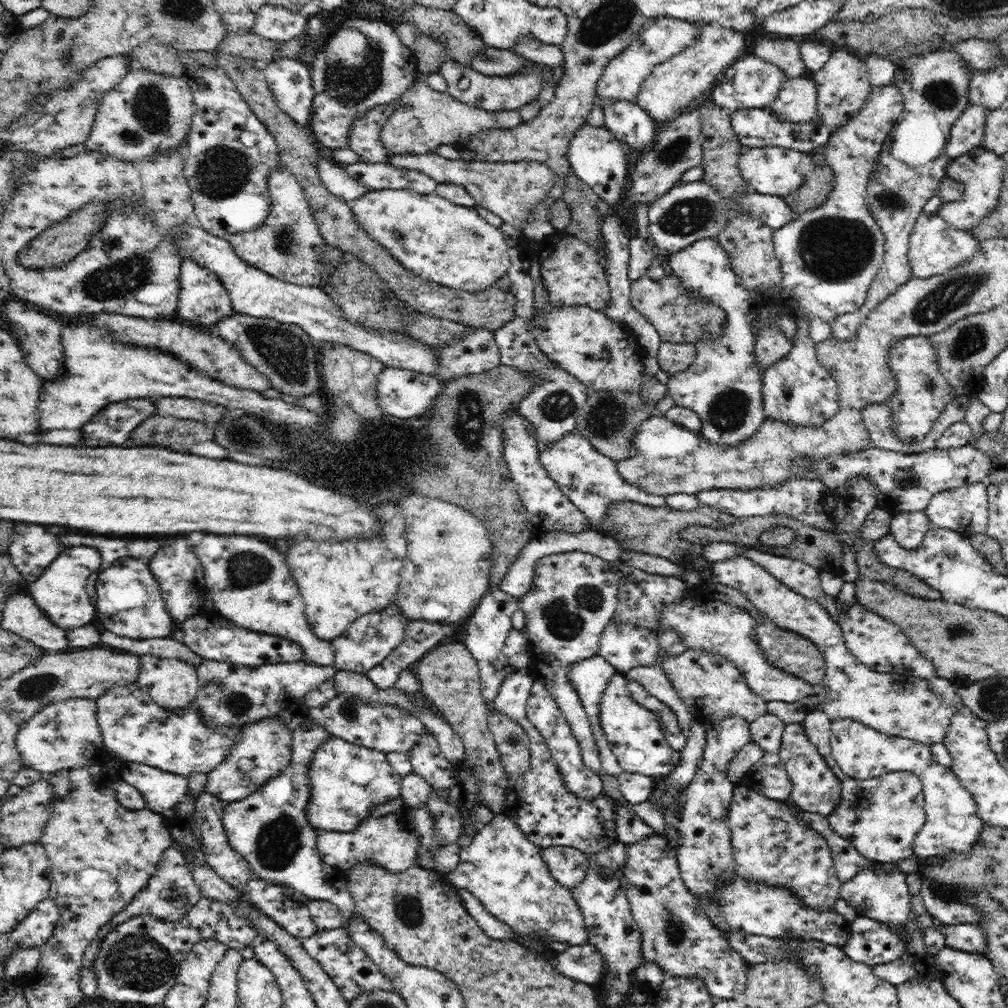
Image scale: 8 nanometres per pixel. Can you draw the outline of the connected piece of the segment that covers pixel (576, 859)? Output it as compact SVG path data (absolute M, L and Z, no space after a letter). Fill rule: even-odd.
M548 846L541 853L551 876L563 887L576 888L586 877L589 861L587 854L564 846Z

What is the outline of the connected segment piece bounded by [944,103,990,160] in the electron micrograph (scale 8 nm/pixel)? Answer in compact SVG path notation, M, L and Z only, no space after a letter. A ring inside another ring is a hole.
M970 103L966 107L950 130L944 153L946 160L959 158L983 144L986 117L989 112L988 108L977 104Z

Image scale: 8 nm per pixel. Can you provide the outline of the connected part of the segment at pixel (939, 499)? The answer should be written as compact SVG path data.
M982 482L959 486L936 494L926 506L932 527L955 530L958 534L986 534L989 518L987 488Z

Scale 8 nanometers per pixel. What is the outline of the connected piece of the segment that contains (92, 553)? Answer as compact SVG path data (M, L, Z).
M72 546L64 548L58 558L37 578L29 583L28 594L36 601L47 617L60 628L76 628L94 620L95 604L87 593L87 580L92 573L97 573L101 565L101 554L96 547Z

